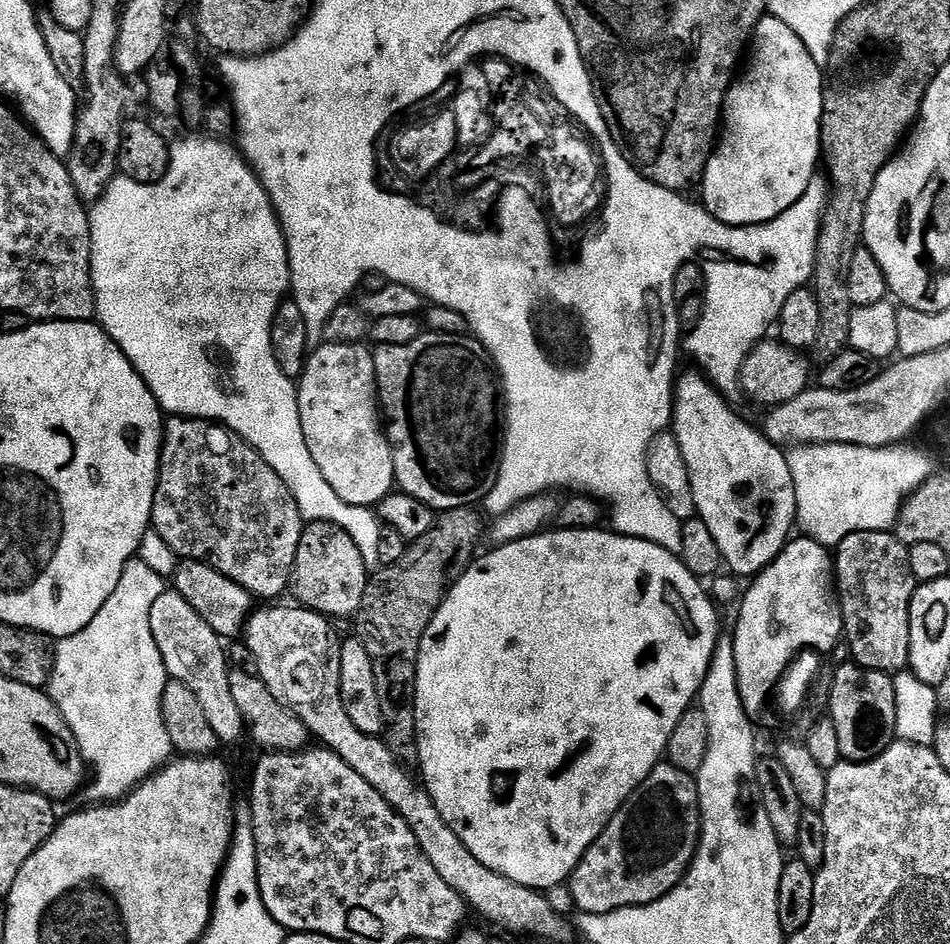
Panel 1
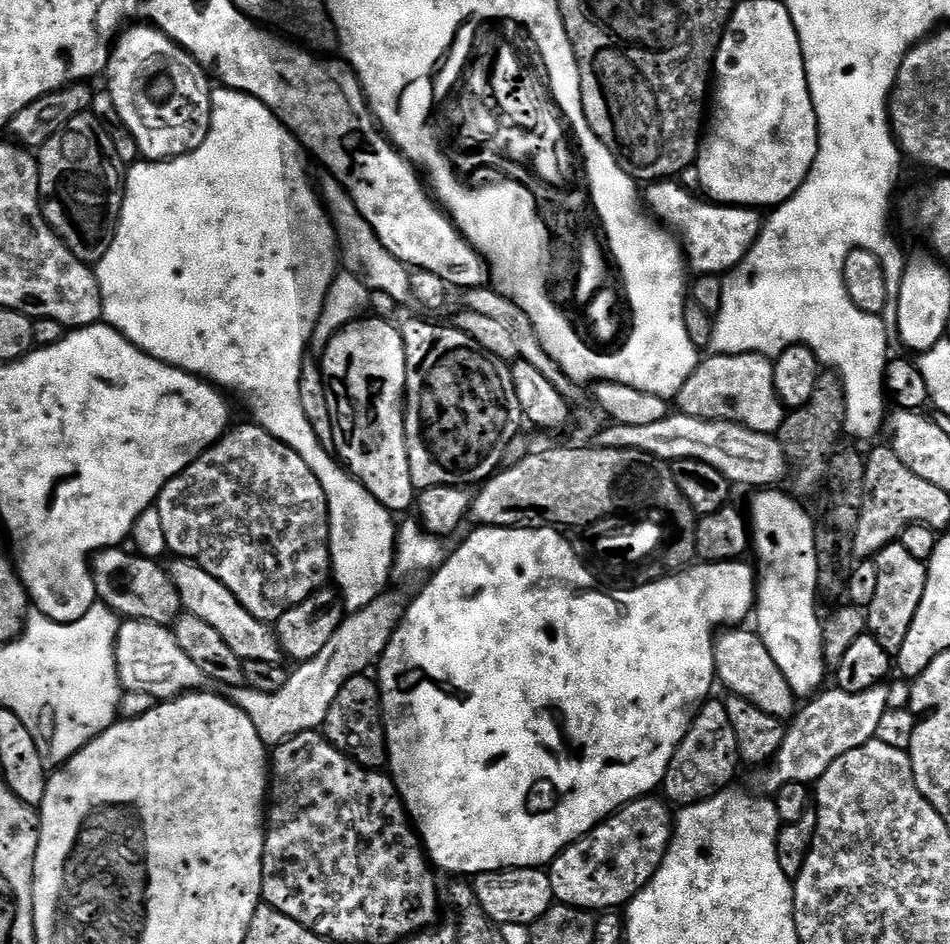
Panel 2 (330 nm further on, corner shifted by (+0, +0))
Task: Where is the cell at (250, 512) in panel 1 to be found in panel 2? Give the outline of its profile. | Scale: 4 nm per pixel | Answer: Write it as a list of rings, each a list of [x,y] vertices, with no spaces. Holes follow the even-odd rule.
[[[247,423],[240,424],[237,428],[236,425],[229,427],[216,443],[210,445],[194,462],[190,462],[186,470],[182,470],[174,479],[166,482],[154,507],[162,518],[163,533],[166,536],[169,553],[194,561],[198,566],[202,566],[202,570],[206,570],[206,574],[218,578],[218,582],[222,582],[222,586],[226,586],[226,590],[230,590],[230,594],[234,594],[234,598],[238,598],[238,602],[242,602],[242,606],[246,606],[246,610],[250,610],[254,618],[275,622],[282,614],[286,614],[286,610],[298,606],[298,602],[302,602],[311,592],[316,592],[329,583],[332,572],[332,551],[328,545],[328,503],[326,490],[322,490],[322,482],[314,478],[314,470],[310,470],[310,466],[306,466],[306,462],[302,462],[302,458],[298,458],[298,454],[294,454],[290,446],[278,442],[259,424]]]

